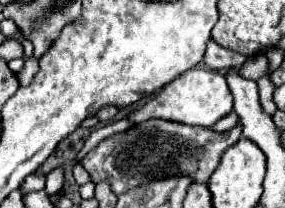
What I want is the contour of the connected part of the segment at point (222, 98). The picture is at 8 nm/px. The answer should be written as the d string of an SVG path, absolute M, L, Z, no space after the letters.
M190 69L184 75L176 77L172 83L168 83L152 101L148 101L144 107L132 111L128 115L128 121L142 123L152 117L180 121L188 125L200 125L200 127L212 127L216 121L226 117L232 111L232 93L228 89L228 83L222 73L210 71L210 69Z

